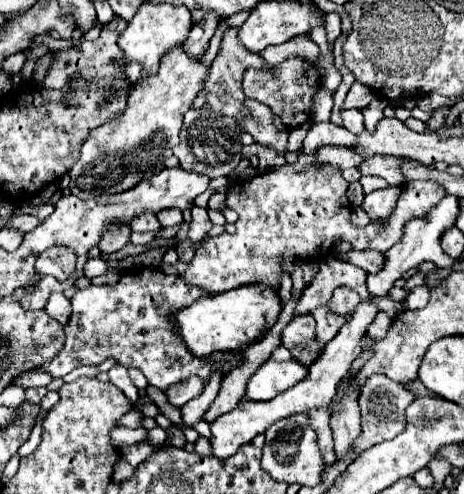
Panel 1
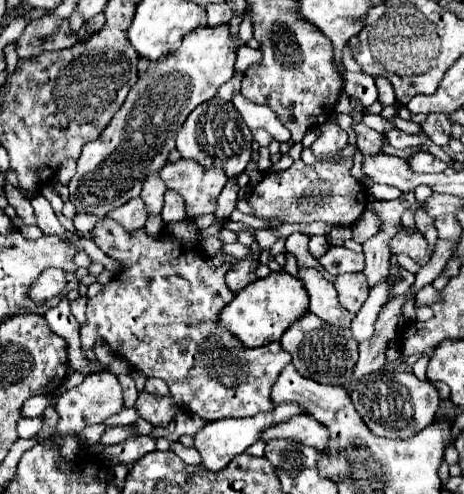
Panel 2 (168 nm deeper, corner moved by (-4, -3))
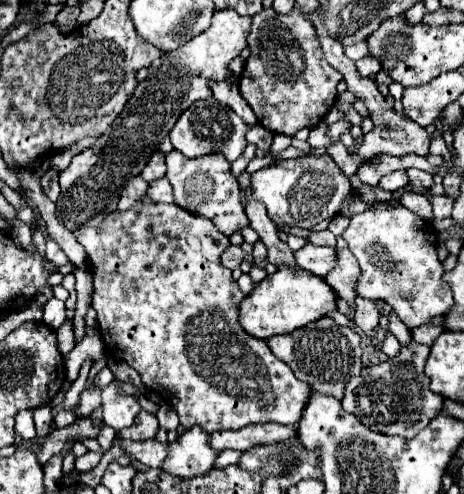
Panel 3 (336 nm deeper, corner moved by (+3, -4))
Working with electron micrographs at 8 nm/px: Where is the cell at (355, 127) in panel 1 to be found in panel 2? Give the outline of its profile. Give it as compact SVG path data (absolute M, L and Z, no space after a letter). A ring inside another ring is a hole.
M363 123L355 125L353 127L355 135L357 135L357 149L363 153L363 155L379 155L383 153L383 143L385 143L385 137L369 127L365 127Z

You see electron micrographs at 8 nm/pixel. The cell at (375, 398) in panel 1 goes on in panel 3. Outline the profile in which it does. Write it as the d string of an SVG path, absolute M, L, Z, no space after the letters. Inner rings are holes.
M412 342L410 348L400 350L398 358L362 368L360 376L354 376L344 390L344 410L352 412L366 428L372 428L374 432L402 438L416 436L436 414L440 414L444 402L440 394L430 390L430 380L424 376L428 352L428 346Z

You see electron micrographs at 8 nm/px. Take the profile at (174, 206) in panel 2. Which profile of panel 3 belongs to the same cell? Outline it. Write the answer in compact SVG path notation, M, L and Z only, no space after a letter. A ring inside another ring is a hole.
M160 178L156 182L152 182L152 186L148 188L148 198L152 202L174 202L172 198L172 186L168 182L168 178Z

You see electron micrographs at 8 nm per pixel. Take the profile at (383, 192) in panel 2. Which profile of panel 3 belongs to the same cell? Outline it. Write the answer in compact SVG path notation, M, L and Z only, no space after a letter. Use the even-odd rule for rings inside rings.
M398 170L398 172L392 172L392 174L384 176L384 178L380 180L378 188L388 190L388 192L394 192L394 190L406 186L406 184L408 184L408 176L406 176L406 172L404 172L404 170Z

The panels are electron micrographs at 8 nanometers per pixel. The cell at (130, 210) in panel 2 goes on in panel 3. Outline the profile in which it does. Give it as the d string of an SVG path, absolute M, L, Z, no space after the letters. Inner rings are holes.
M134 176L126 184L126 188L124 188L122 196L120 196L118 212L126 212L128 208L132 208L132 204L136 204L136 200L142 200L146 196L146 190L148 190L148 184L144 182L144 178L142 176Z

